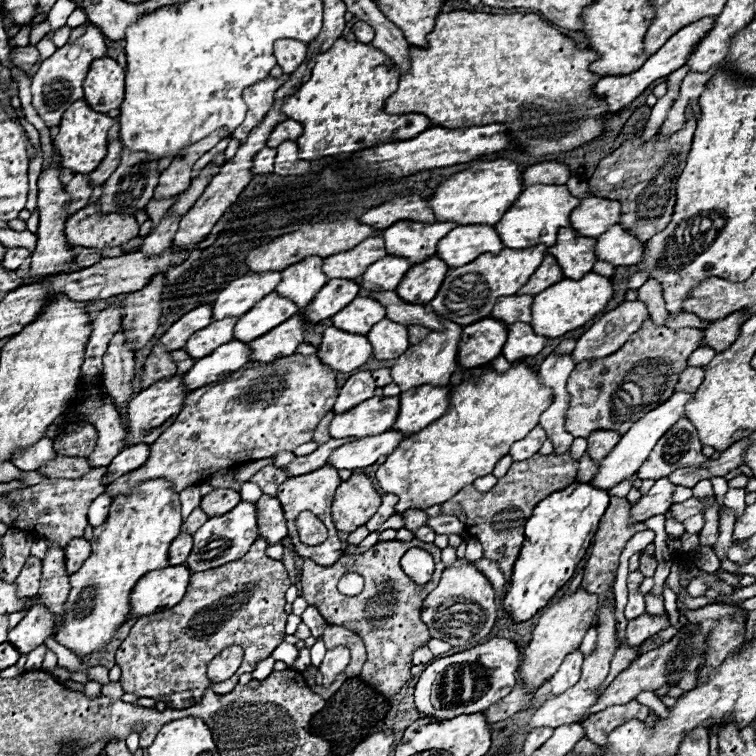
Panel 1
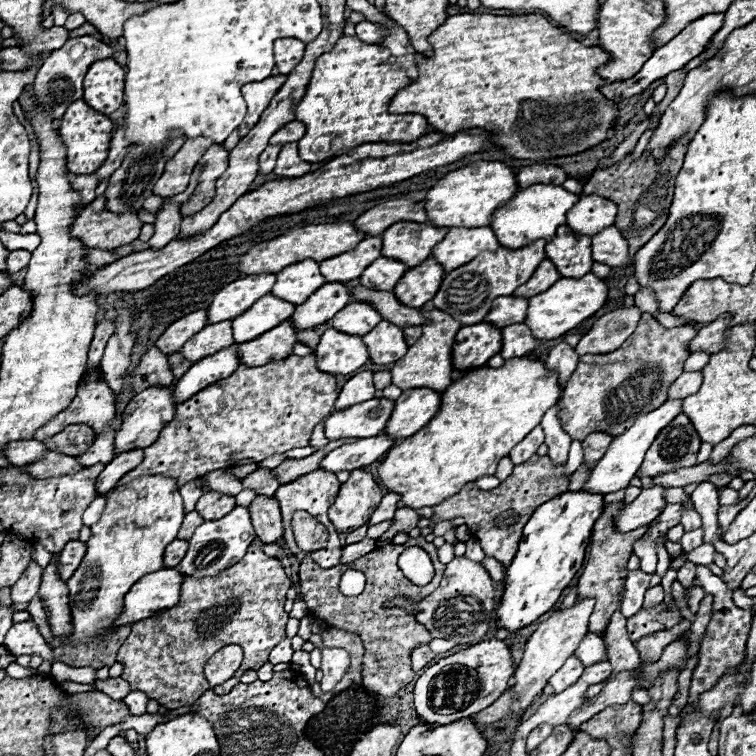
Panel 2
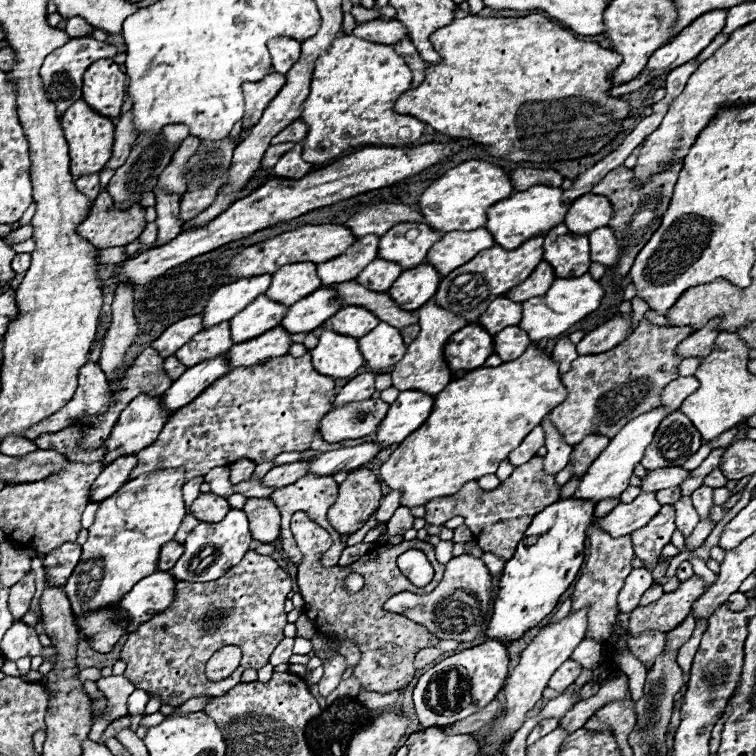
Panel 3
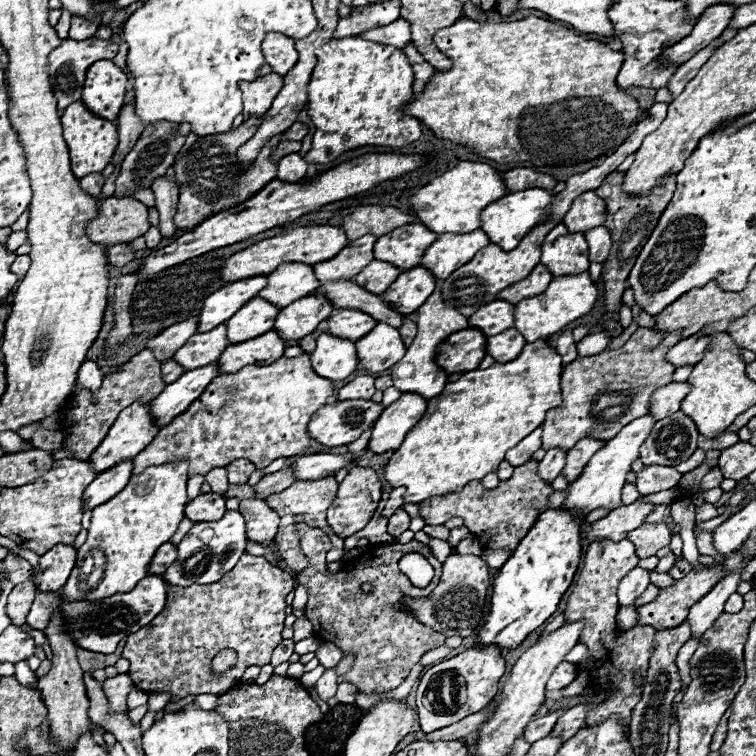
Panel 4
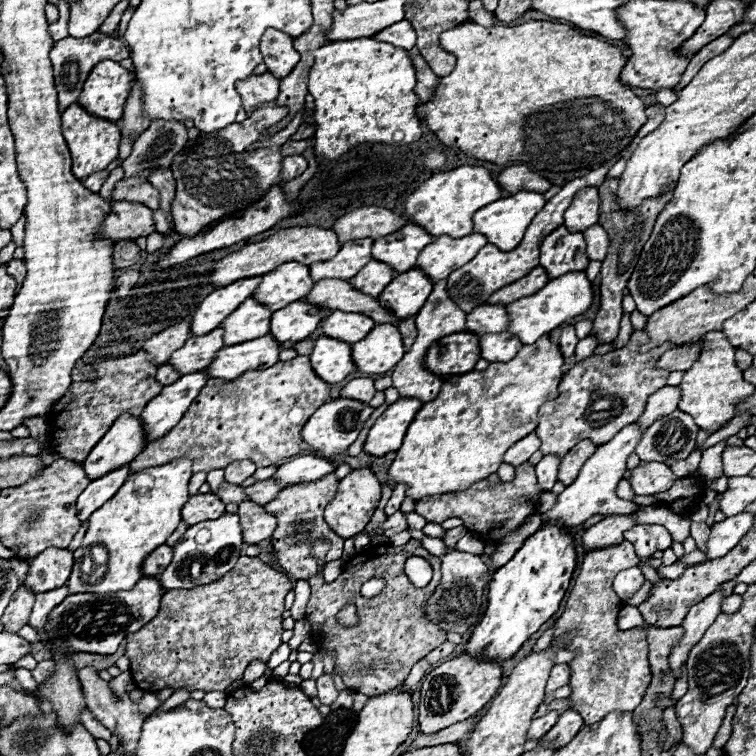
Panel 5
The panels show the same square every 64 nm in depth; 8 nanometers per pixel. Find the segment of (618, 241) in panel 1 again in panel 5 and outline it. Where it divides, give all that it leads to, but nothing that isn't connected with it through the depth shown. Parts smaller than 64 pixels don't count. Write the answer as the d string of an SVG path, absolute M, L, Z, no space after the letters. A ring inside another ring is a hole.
M590 226L584 232L586 238L586 252L590 260L604 260L606 252L608 252L608 234L602 226Z

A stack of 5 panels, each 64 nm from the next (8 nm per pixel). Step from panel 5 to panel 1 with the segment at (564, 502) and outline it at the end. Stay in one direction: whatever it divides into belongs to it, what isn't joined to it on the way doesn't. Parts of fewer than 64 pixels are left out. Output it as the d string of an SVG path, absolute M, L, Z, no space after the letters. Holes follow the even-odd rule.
M674 392L672 398L668 398L668 402L664 402L662 406L658 406L656 410L650 410L644 418L640 418L640 422L636 422L626 434L622 434L620 442L614 446L612 454L608 454L608 458L604 458L600 462L600 470L598 474L592 478L592 482L596 482L596 486L604 486L604 490L610 490L612 486L616 486L618 482L626 480L628 476L636 474L638 468L642 466L642 462L648 458L648 454L654 450L656 442L680 420L686 416L686 404L694 398L692 392Z

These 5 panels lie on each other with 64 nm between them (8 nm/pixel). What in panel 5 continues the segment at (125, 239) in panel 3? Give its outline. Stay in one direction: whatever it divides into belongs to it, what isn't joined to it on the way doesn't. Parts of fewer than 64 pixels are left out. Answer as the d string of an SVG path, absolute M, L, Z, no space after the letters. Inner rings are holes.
M112 200L112 210L106 214L102 222L102 230L98 232L100 238L112 238L118 242L120 238L140 238L152 234L154 220L152 210L144 204L126 202L126 200Z

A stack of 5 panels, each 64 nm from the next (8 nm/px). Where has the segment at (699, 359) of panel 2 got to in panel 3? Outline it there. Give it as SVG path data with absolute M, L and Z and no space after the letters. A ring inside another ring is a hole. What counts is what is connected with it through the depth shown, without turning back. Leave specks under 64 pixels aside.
M686 358L686 360L680 364L680 376L692 376L692 374L698 370L698 366L702 364L702 360L704 360L704 358Z

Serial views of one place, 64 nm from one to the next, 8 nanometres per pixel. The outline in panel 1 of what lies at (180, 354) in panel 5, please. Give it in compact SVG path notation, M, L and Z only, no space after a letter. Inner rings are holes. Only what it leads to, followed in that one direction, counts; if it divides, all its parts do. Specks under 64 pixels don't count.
M224 318L224 320L212 322L210 326L194 332L184 348L194 360L204 358L204 354L212 354L216 346L222 346L224 342L234 340L234 326L236 326L236 318Z

